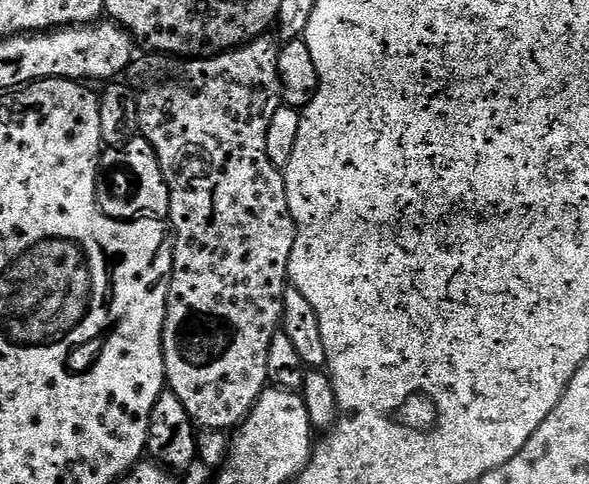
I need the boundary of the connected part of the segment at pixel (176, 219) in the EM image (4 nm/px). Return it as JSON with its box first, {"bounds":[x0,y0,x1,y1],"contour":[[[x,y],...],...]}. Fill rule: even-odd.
{"bounds":[128,36,294,430],"contour":[[[273,36],[256,37],[236,49],[225,53],[216,53],[213,57],[172,57],[169,55],[138,55],[131,61],[128,70],[128,84],[134,90],[136,111],[138,112],[138,133],[156,151],[160,171],[168,183],[170,192],[169,228],[174,242],[174,270],[170,276],[170,294],[164,319],[162,350],[166,368],[166,384],[169,392],[184,403],[184,411],[202,429],[233,430],[241,425],[250,413],[256,399],[267,388],[268,347],[272,344],[272,335],[280,331],[284,295],[288,288],[290,256],[294,246],[294,220],[288,207],[286,178],[283,170],[277,169],[268,159],[268,123],[272,115],[284,103],[282,100],[282,80],[278,70],[279,42]]]}

